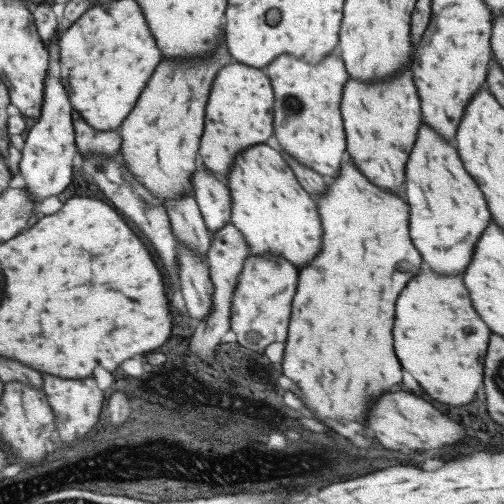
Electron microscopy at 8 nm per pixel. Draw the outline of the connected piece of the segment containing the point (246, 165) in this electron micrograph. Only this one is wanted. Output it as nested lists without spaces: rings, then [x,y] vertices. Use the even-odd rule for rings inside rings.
[[[257,144],[253,148],[247,148],[243,156],[239,154],[233,158],[233,166],[225,178],[231,199],[229,220],[241,232],[249,248],[249,255],[273,254],[275,258],[285,258],[287,262],[291,262],[291,266],[299,269],[307,266],[307,262],[321,252],[320,218],[314,198],[301,188],[282,155],[265,144]]]

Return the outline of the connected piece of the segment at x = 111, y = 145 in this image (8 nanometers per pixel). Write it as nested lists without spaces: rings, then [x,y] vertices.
[[[75,110],[71,111],[71,122],[78,159],[83,154],[99,154],[103,158],[111,158],[119,153],[121,138],[115,131],[97,132],[93,130],[81,120],[81,116]]]

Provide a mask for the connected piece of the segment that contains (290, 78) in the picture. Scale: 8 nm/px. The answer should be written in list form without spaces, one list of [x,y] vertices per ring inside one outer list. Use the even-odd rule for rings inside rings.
[[[336,50],[315,64],[281,54],[271,60],[265,70],[273,90],[273,136],[281,150],[313,172],[335,178],[345,152],[339,104],[341,90],[347,82],[347,72]]]

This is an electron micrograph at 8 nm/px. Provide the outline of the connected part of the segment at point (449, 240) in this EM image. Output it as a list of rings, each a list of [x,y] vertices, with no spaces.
[[[421,124],[405,164],[405,198],[409,204],[409,238],[431,272],[459,276],[465,272],[473,244],[489,224],[485,200],[465,172],[457,148]]]

